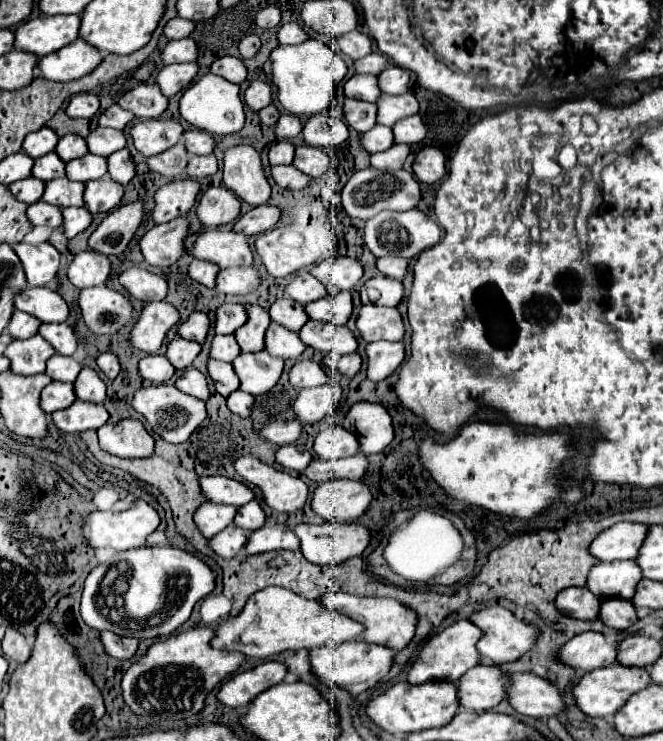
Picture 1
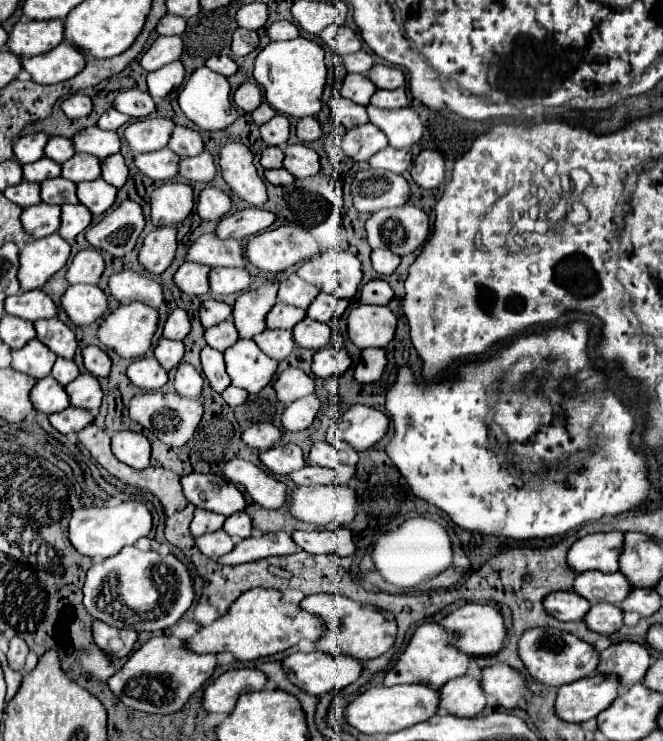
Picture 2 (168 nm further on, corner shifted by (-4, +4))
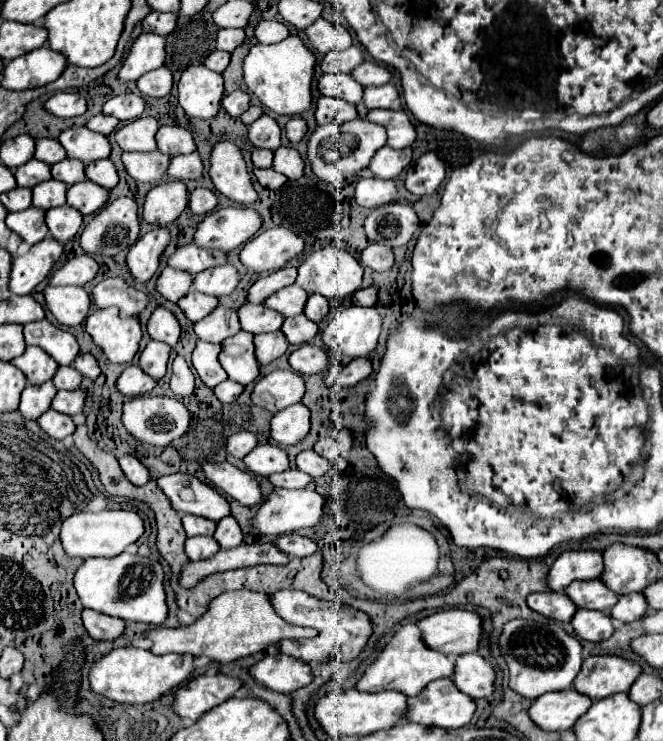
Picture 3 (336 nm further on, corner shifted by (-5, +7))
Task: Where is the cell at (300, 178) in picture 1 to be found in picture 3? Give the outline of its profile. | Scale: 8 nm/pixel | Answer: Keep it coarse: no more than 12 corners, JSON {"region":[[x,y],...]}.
{"region":[[254,169],[260,185],[278,189],[286,175],[274,169]]}

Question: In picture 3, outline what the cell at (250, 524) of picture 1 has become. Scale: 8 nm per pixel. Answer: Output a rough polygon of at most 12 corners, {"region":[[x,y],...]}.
{"region":[[232,515],[218,521],[214,537],[222,549],[238,547],[244,539]]}

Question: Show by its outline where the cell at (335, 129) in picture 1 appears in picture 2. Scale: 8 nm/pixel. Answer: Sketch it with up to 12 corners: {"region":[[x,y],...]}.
{"region":[[317,118],[297,122],[295,134],[301,142],[323,136]]}

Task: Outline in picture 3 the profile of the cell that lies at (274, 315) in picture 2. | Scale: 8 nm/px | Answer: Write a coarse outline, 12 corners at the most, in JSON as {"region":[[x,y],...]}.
{"region":[[266,305],[238,309],[244,331],[278,331],[284,315]]}

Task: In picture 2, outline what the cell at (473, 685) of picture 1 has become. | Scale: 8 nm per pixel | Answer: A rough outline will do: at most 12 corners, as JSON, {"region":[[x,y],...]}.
{"region":[[453,678],[439,692],[439,710],[473,718],[487,704],[479,680]]}

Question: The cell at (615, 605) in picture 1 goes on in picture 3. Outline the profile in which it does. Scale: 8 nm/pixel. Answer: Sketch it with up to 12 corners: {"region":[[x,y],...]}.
{"region":[[578,609],[572,627],[580,639],[600,643],[612,633],[604,611]]}

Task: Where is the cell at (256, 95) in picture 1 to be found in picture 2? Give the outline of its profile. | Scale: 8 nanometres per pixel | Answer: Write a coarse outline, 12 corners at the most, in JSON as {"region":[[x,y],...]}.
{"region":[[245,82],[233,94],[233,104],[253,112],[261,104],[259,86]]}

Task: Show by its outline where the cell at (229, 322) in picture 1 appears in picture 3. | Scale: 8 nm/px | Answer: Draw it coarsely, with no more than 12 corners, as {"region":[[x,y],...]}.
{"region":[[190,291],[178,301],[186,317],[196,323],[218,307],[218,299]]}

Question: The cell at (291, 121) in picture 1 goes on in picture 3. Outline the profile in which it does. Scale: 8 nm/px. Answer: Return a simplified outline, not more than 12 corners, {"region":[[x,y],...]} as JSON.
{"region":[[262,115],[248,127],[254,147],[276,151],[282,129]]}

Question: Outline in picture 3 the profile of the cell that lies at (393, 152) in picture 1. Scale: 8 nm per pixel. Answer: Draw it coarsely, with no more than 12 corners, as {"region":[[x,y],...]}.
{"region":[[384,145],[372,157],[370,171],[398,179],[412,161],[410,147]]}

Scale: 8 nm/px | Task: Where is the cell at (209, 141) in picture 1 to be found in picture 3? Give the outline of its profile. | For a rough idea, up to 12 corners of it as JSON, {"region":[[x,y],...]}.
{"region":[[160,127],[158,149],[170,157],[196,151],[192,133]]}

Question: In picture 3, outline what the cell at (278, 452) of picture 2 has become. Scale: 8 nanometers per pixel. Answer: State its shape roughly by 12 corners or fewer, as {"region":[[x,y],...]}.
{"region":[[274,443],[244,457],[248,471],[264,477],[290,467],[288,453]]}

